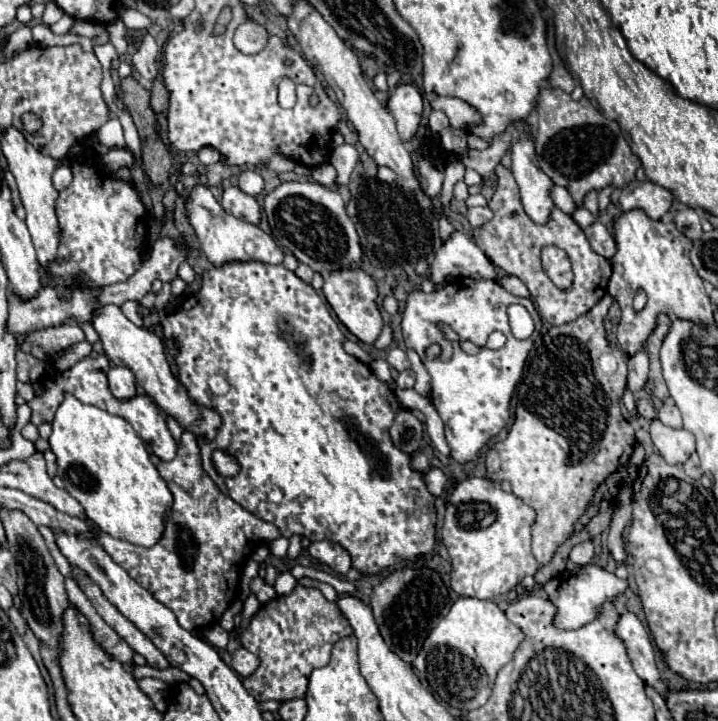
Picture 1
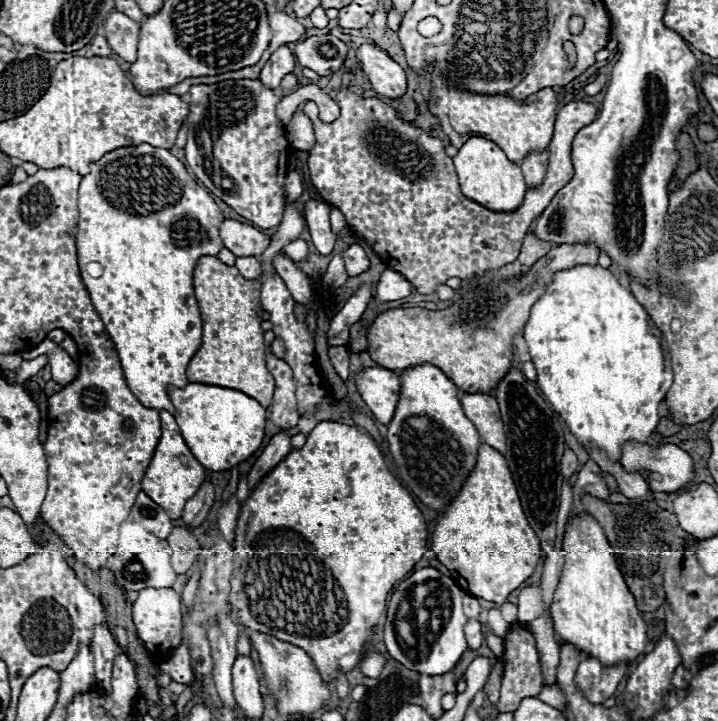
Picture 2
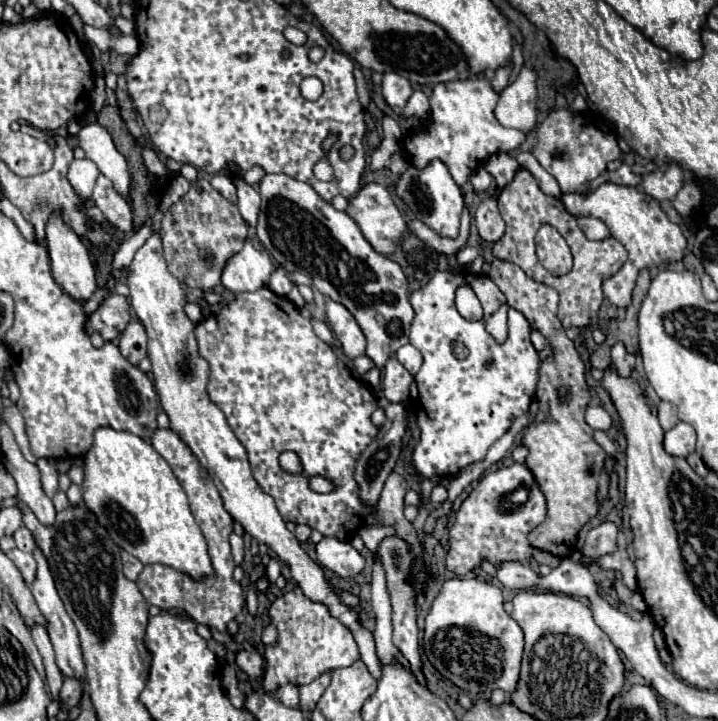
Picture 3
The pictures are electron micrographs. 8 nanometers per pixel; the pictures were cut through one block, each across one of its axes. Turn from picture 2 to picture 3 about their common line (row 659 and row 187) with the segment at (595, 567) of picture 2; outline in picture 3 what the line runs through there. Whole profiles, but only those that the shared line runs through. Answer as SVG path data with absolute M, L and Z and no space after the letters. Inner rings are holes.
M604 182L588 194L578 194L578 192L562 194L560 200L564 202L566 210L572 216L592 216L592 218L602 220L608 226L610 234L628 250L628 260L624 262L624 266L616 274L612 274L610 278L606 278L602 282L604 296L614 306L626 308L630 304L632 288L634 288L636 276L642 268L676 262L686 252L686 236L682 234L680 226L672 224L668 220L668 216L664 214L664 210L660 208L660 204L654 198L642 194L638 188L630 188L630 186L614 184L614 182Z

